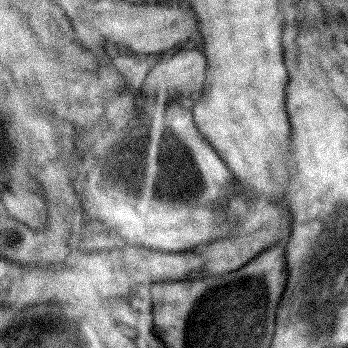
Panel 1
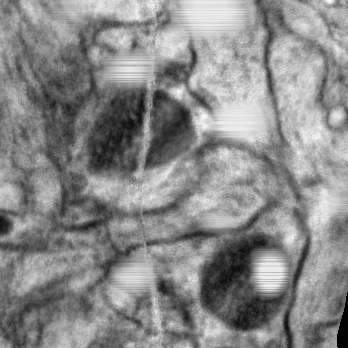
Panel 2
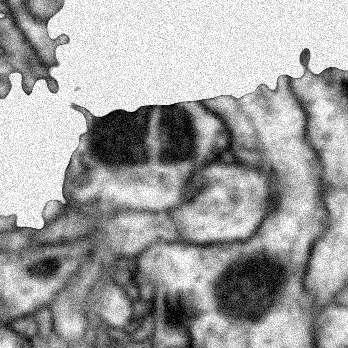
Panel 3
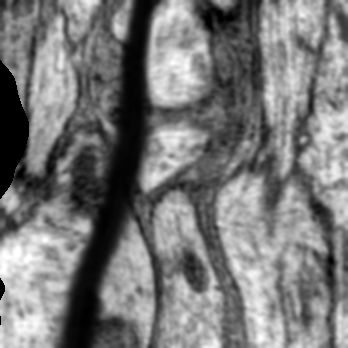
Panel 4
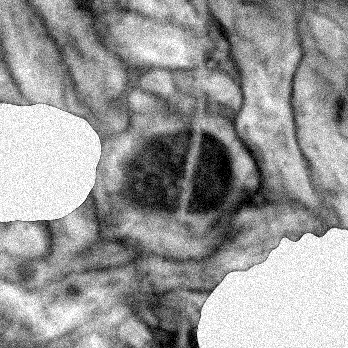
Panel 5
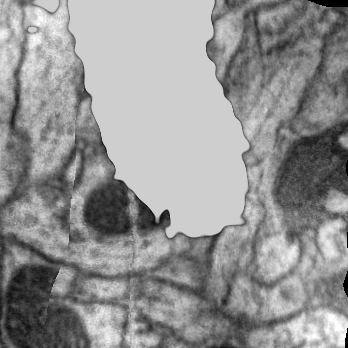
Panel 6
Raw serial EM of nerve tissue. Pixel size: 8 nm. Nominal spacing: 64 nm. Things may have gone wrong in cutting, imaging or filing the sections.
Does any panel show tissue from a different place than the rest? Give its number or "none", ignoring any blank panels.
4

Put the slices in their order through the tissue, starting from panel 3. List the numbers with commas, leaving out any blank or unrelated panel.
3, 5, 2, 1, 6

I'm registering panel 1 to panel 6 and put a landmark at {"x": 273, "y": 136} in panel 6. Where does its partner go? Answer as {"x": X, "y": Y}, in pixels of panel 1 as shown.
{"x": 15, "y": 81}

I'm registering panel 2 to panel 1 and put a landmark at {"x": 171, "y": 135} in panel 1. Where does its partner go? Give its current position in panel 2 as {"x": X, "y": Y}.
{"x": 166, "y": 102}

